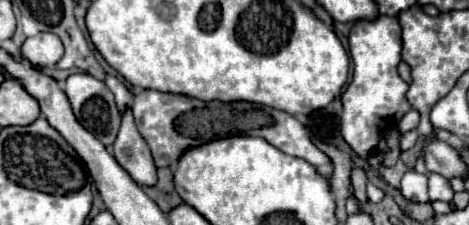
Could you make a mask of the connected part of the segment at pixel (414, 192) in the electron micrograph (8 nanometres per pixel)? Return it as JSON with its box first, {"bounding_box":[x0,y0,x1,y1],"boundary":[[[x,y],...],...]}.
{"bounding_box":[401,171,429,203],"boundary":[[[407,171],[401,179],[401,189],[405,199],[415,201],[415,203],[427,203],[429,195],[427,195],[427,175],[421,175],[417,171]]]}

